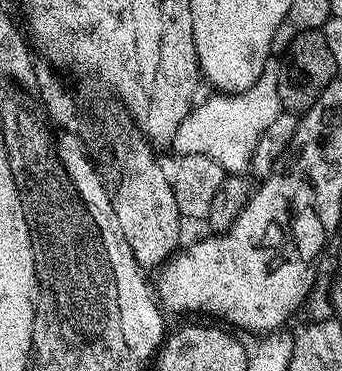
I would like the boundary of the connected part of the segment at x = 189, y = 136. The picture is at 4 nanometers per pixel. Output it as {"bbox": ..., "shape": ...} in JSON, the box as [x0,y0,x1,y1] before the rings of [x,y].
{"bbox":[172,56,280,175],"shape":[[[272,56],[264,64],[264,72],[260,80],[252,84],[252,88],[239,94],[214,92],[207,102],[199,101],[176,132],[172,143],[175,155],[206,154],[212,160],[216,160],[227,174],[245,175],[250,170],[250,162],[254,159],[256,144],[260,136],[264,136],[264,128],[268,128],[268,124],[272,124],[272,120],[276,120],[280,113],[279,76],[279,59]]]}

